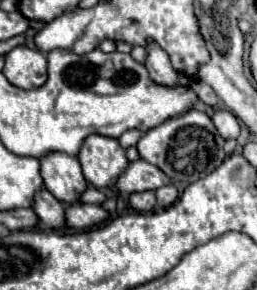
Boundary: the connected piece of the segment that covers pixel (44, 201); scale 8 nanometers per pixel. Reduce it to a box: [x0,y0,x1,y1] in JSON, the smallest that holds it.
[33,189,65,229]

